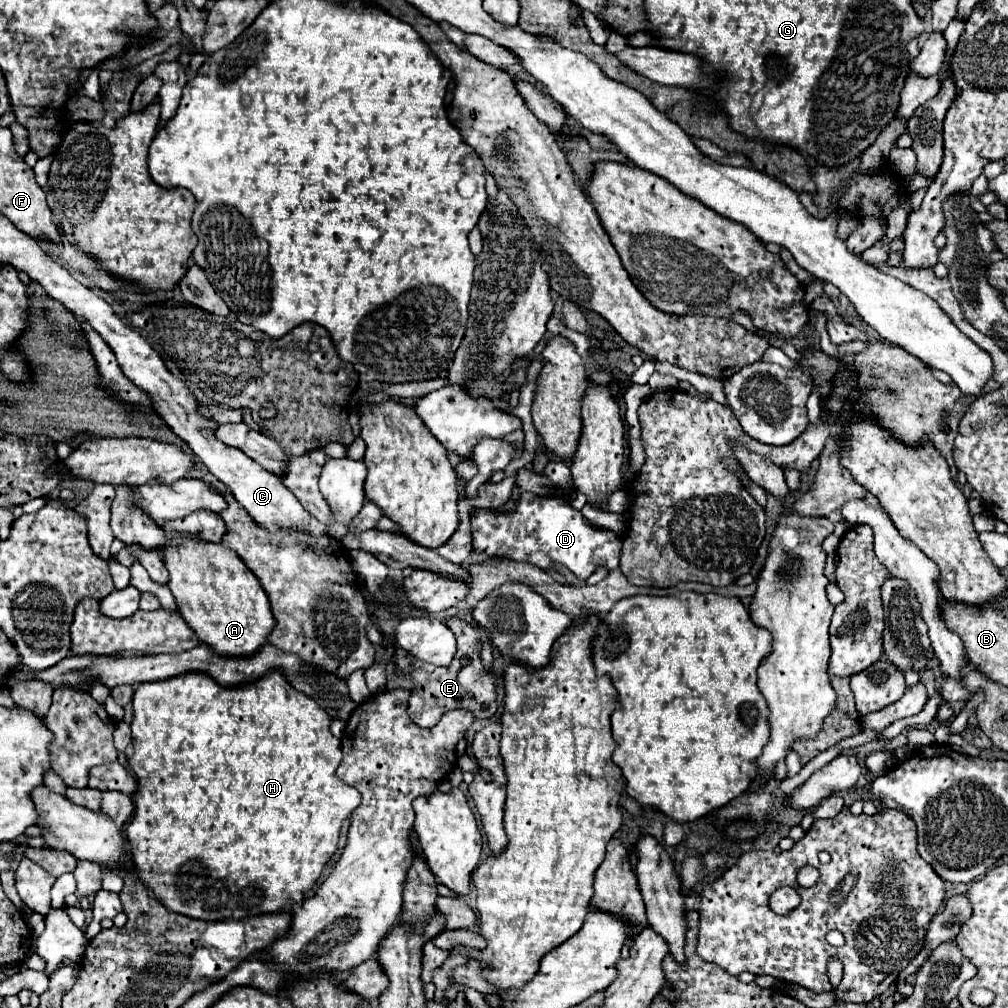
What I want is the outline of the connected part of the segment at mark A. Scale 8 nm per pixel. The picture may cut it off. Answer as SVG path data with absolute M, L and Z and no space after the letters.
M187 537L181 547L163 549L163 563L171 577L169 589L179 613L185 623L193 627L201 643L223 657L251 657L267 643L275 627L275 617L257 577L235 551L217 543L197 543L197 539Z

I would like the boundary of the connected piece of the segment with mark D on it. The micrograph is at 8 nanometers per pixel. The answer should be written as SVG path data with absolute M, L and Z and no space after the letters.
M521 491L521 499L515 505L515 511L501 513L479 509L471 517L471 529L475 557L471 557L467 563L481 563L483 553L487 553L489 557L511 557L541 569L561 563L569 567L577 579L587 579L597 567L617 569L621 561L621 537L613 531L591 527L581 511L571 507L569 497L563 491L555 491L551 497L535 497Z

